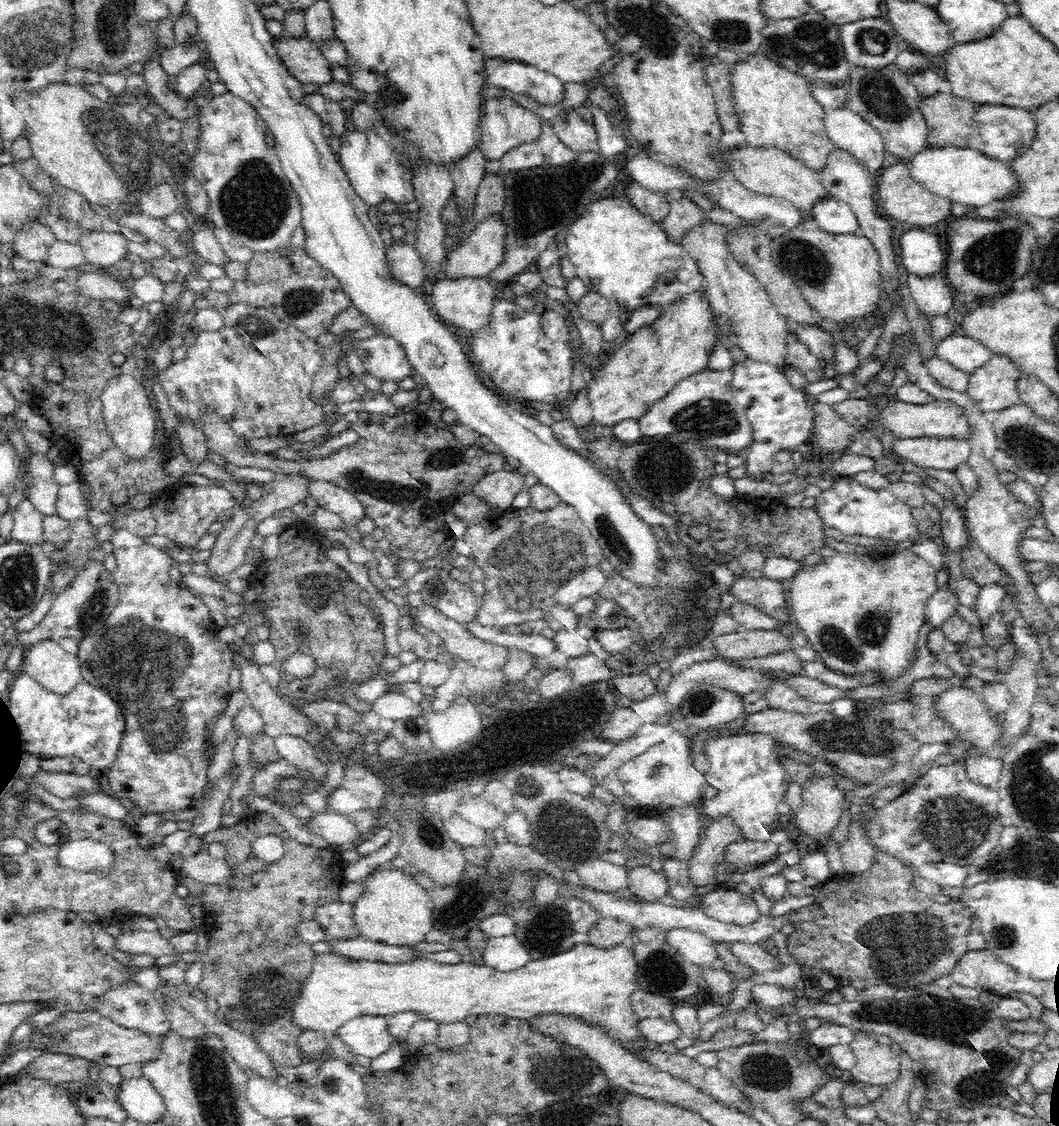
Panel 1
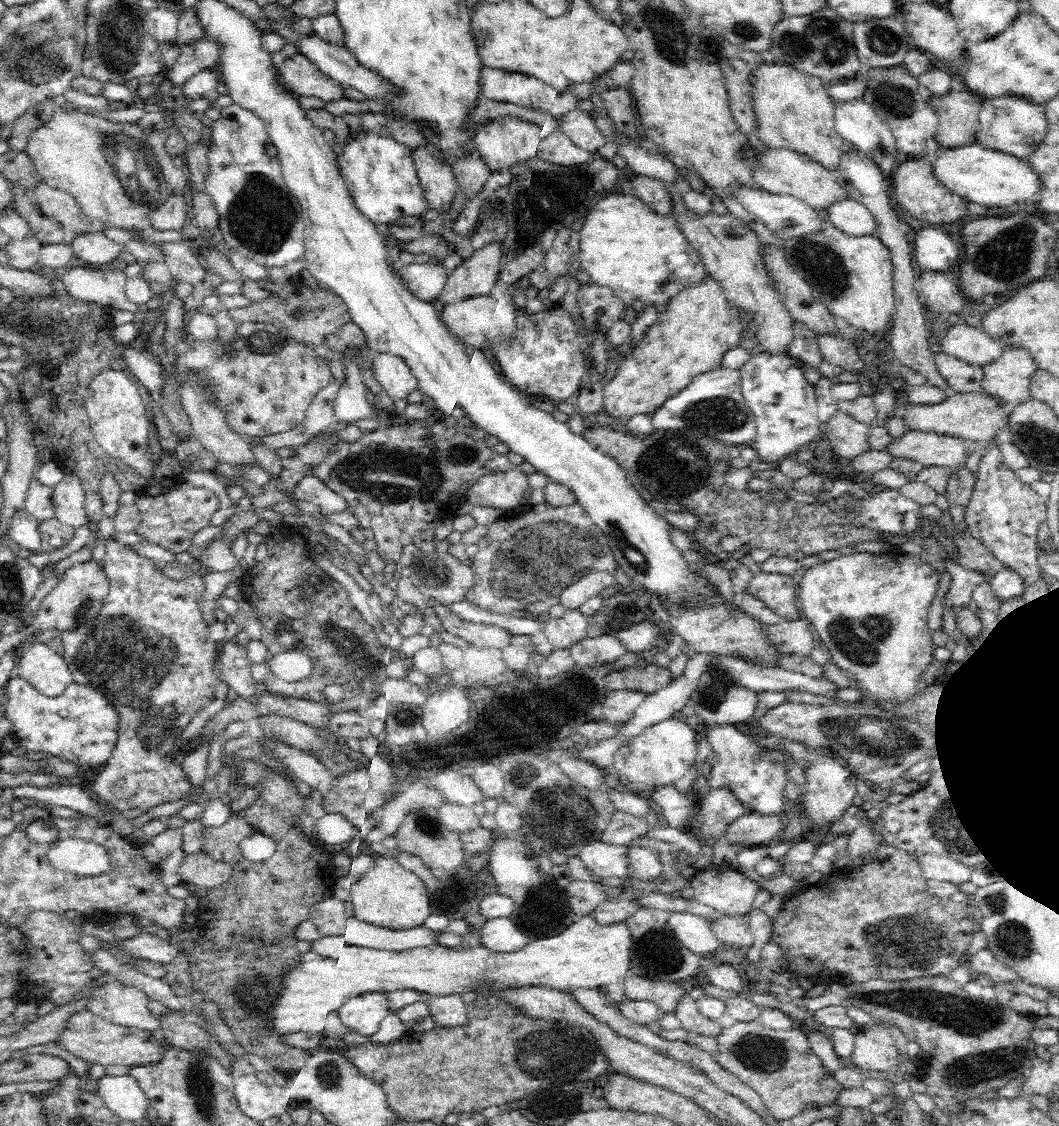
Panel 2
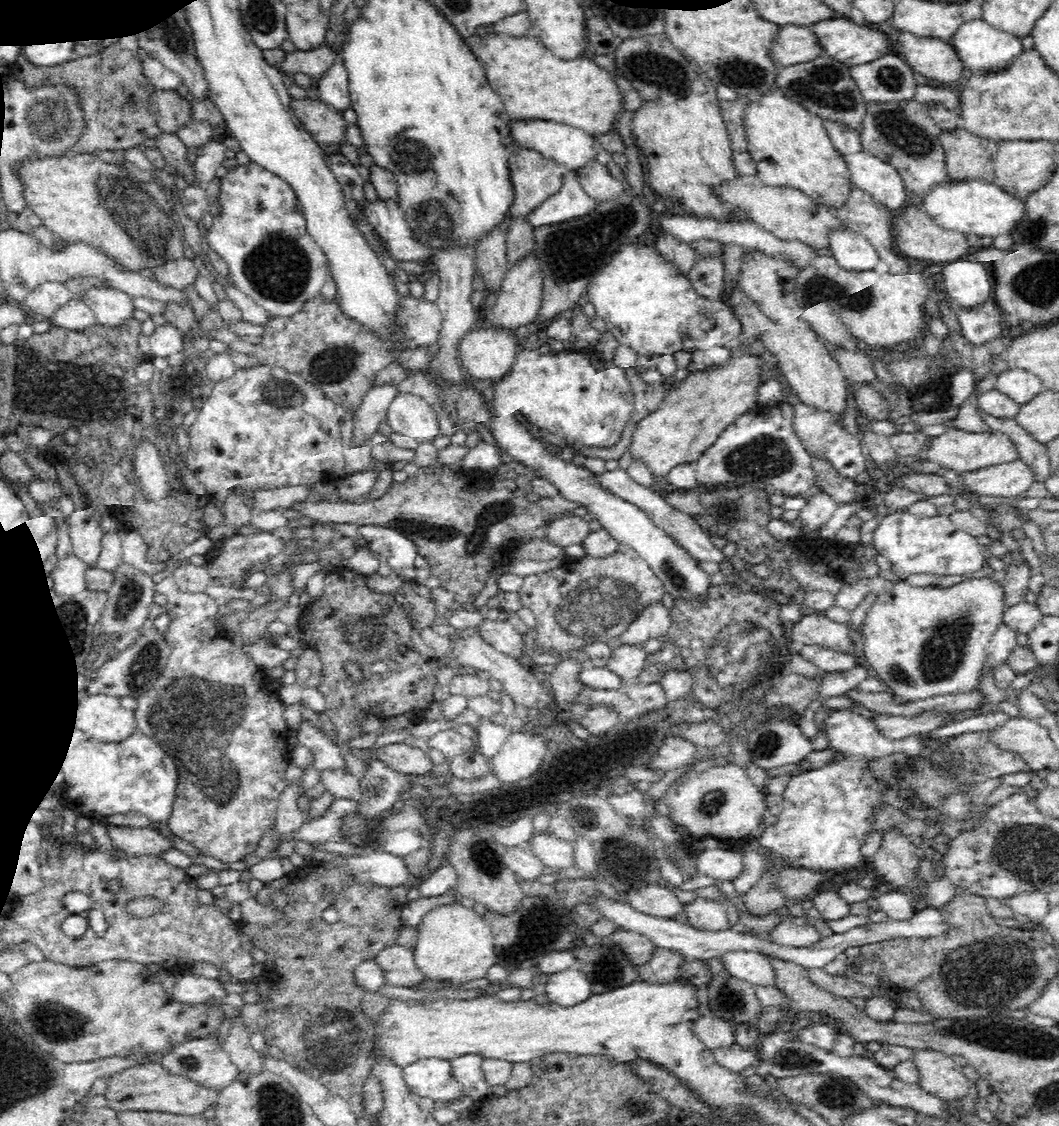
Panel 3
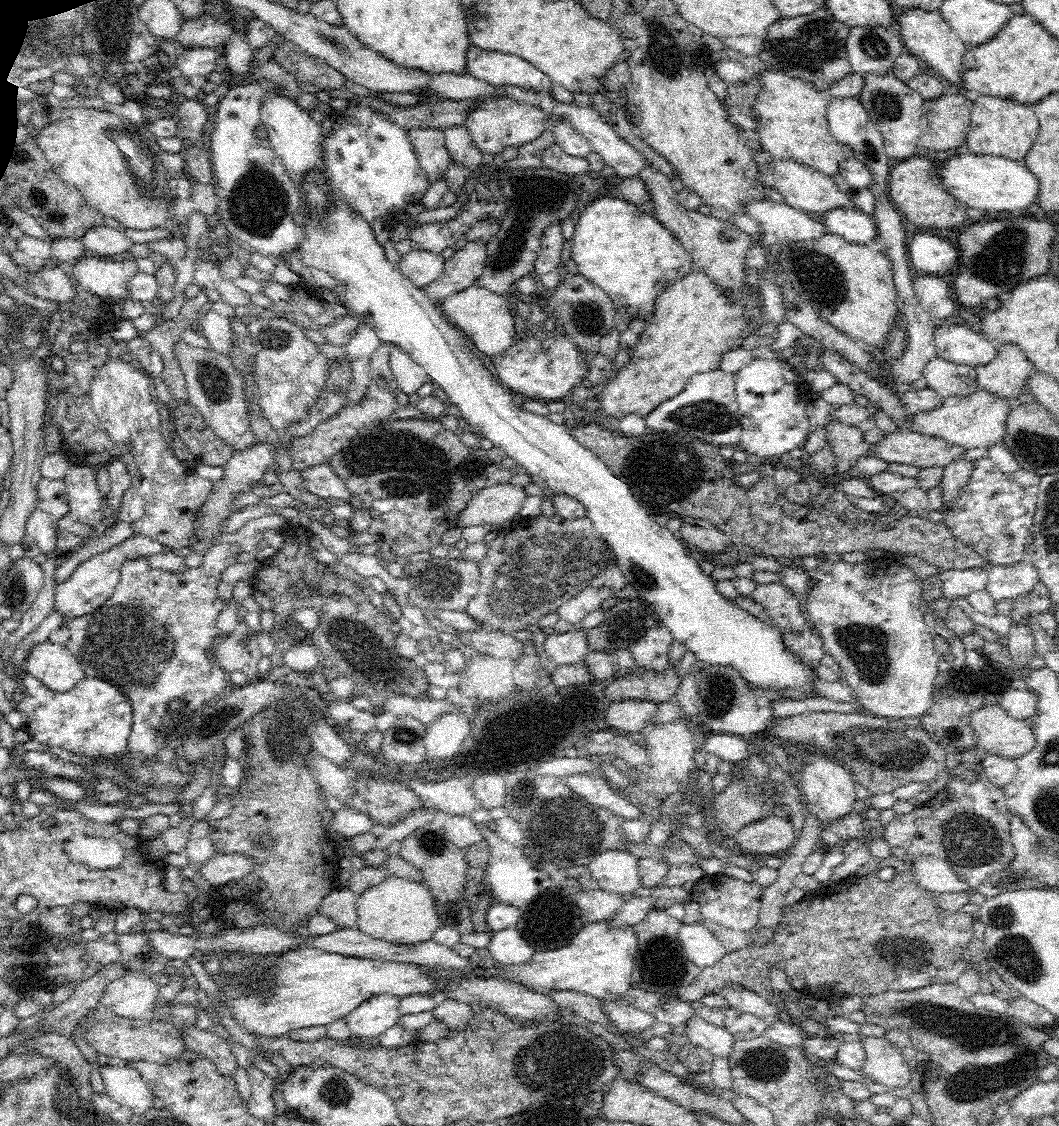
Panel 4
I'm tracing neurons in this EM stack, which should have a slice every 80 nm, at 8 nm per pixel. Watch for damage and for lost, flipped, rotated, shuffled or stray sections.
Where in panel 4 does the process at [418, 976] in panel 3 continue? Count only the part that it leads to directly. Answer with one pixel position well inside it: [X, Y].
[341, 905]

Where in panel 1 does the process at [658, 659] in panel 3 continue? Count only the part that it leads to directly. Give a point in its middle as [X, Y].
[606, 615]

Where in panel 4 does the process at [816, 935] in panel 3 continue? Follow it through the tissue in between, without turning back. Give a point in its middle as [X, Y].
[723, 899]

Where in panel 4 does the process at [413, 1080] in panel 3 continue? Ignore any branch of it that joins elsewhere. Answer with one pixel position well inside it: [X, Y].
[381, 1014]

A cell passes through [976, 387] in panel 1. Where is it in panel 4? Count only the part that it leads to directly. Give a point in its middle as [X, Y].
[1006, 374]

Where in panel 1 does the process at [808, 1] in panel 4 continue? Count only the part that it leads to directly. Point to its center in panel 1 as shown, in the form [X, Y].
[785, 1]

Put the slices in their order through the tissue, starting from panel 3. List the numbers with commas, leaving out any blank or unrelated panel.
3, 1, 2, 4

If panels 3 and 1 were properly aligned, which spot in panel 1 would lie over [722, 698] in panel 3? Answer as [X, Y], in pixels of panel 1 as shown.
[654, 658]

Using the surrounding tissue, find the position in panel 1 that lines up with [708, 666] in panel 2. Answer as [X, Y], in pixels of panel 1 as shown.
[698, 668]

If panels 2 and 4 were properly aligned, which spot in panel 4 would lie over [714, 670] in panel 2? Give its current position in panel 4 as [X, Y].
[719, 683]

